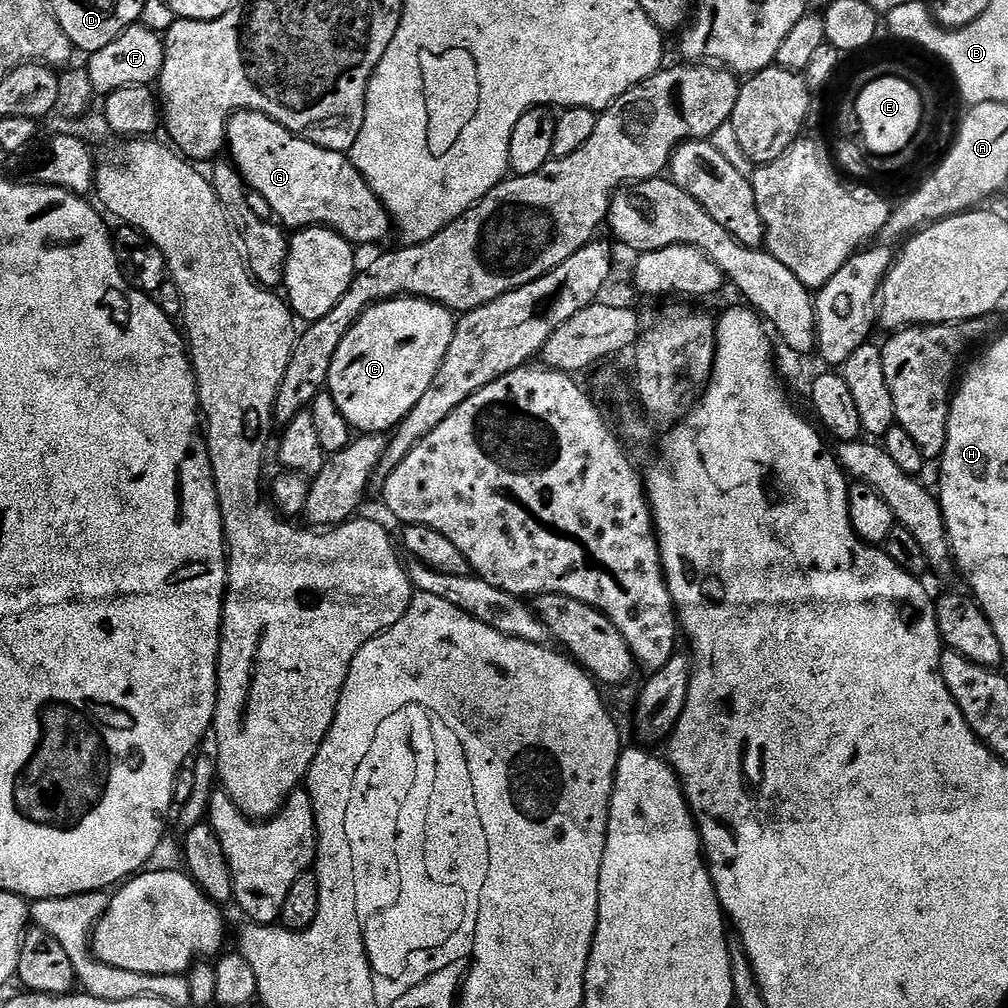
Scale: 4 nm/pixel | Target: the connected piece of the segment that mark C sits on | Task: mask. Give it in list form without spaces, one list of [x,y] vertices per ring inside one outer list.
[[[397,298],[367,308],[346,338],[342,338],[332,358],[326,385],[346,422],[360,434],[391,433],[397,424],[404,421],[406,414],[418,406],[418,398],[422,398],[430,382],[434,382],[434,374],[438,374],[438,366],[442,366],[442,358],[446,358],[446,350],[450,350],[450,338],[454,338],[455,329],[453,313],[431,300]]]

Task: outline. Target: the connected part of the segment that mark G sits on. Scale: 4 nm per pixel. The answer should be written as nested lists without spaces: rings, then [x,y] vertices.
[[[233,112],[226,129],[226,144],[232,147],[231,163],[240,171],[245,184],[272,207],[273,214],[277,216],[275,219],[285,229],[323,226],[343,236],[353,246],[376,244],[387,238],[388,231],[393,231],[392,218],[384,209],[384,204],[374,194],[374,190],[370,190],[360,171],[345,153],[326,150],[314,142],[303,140],[261,112]]]

